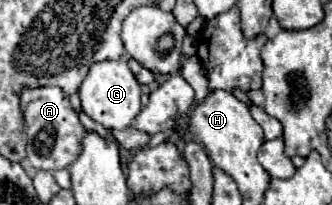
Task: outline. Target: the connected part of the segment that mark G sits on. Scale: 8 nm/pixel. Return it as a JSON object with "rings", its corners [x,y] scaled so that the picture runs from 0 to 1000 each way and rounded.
{"rings":[[[380,283],[355,293],[319,293],[319,302],[283,302],[271,322],[265,371],[253,380],[241,420],[241,488],[247,537],[295,605],[307,605],[325,634],[373,634],[398,605],[398,585],[422,546],[422,410],[392,341],[392,312]]]}

